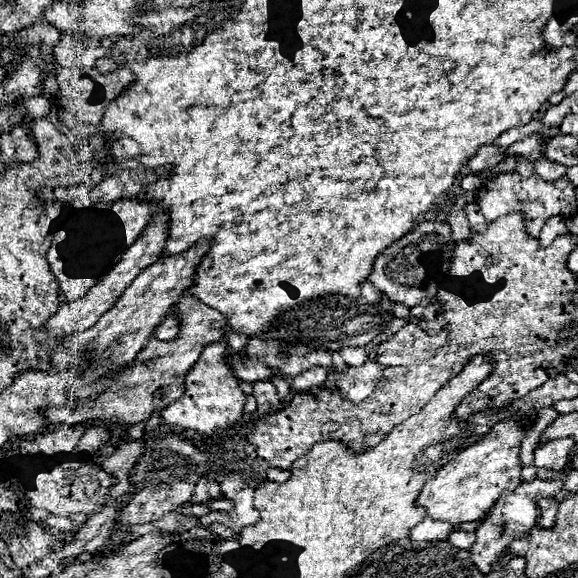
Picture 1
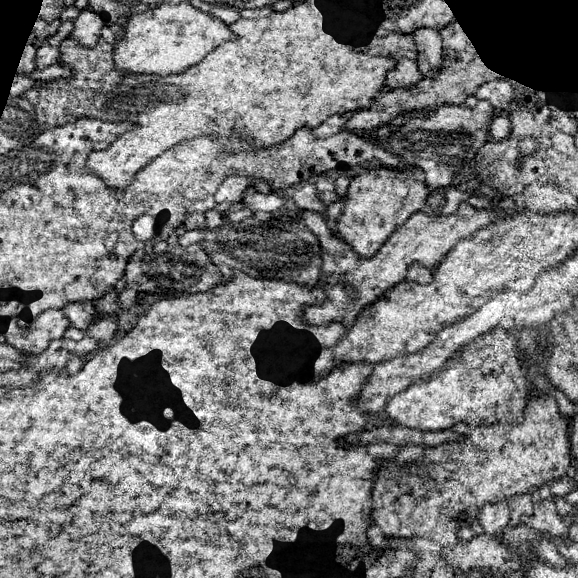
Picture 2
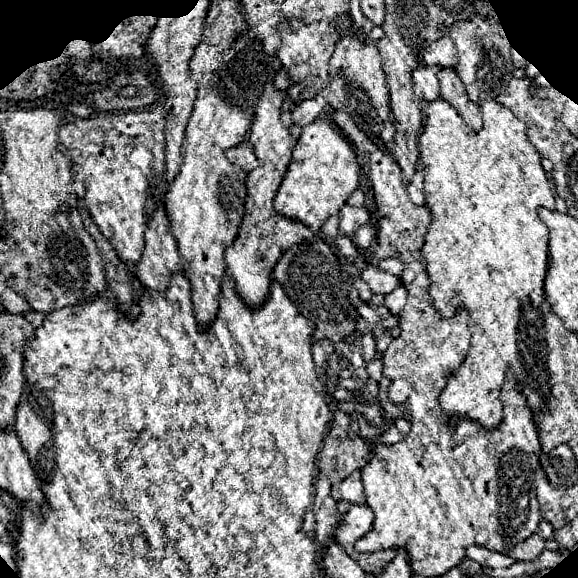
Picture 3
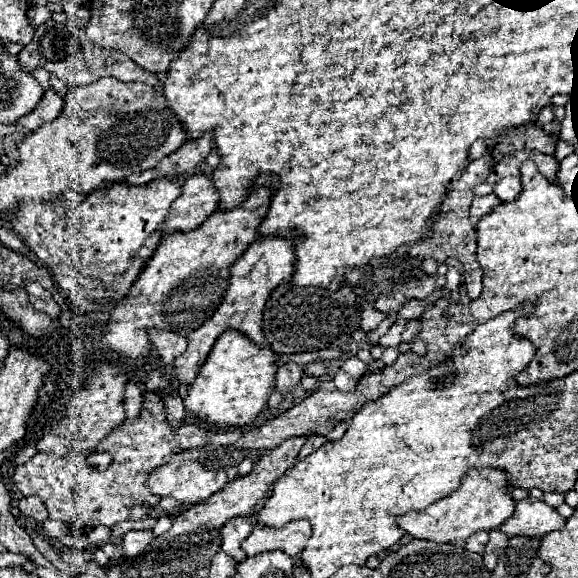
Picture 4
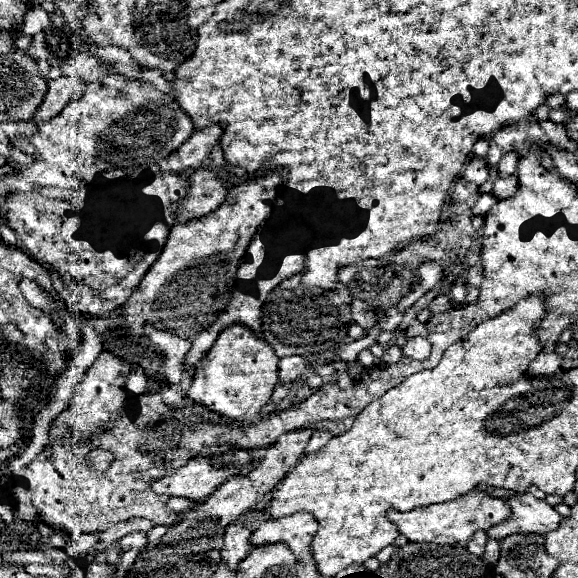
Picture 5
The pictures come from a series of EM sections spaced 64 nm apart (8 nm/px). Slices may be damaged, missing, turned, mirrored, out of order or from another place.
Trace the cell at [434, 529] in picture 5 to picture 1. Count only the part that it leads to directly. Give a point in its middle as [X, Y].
[465, 489]

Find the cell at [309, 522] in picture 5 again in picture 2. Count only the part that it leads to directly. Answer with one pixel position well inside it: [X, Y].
[394, 45]

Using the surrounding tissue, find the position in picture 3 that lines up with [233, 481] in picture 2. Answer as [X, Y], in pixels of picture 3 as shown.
[140, 430]

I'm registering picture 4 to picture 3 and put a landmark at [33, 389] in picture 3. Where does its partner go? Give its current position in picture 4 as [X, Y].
[199, 33]

